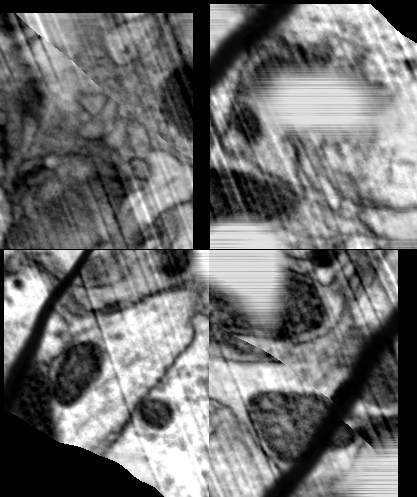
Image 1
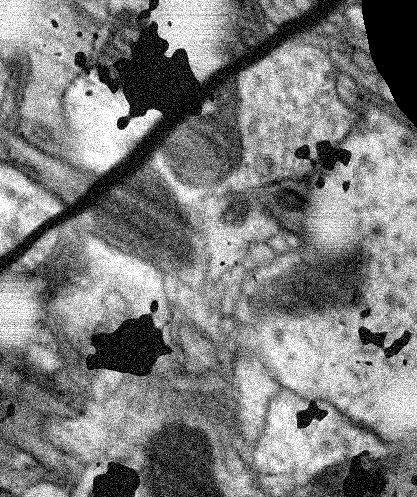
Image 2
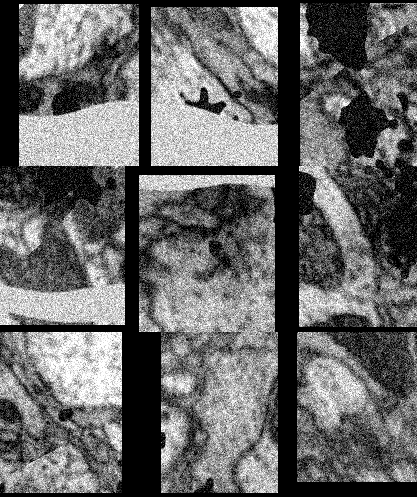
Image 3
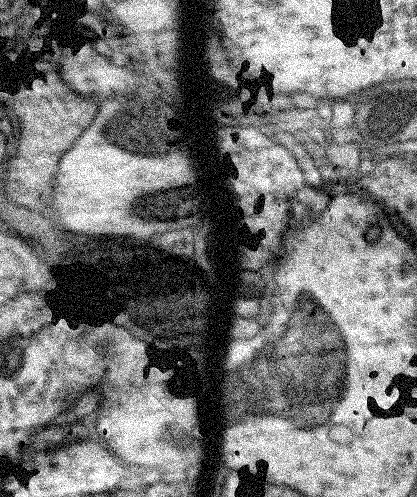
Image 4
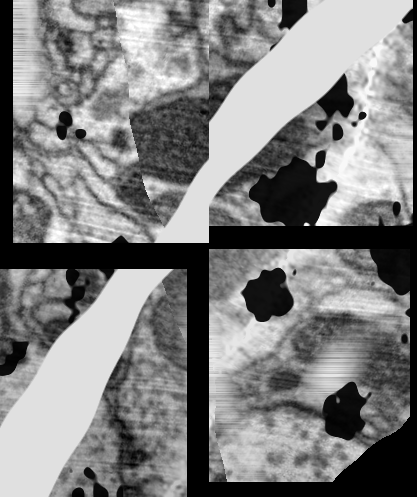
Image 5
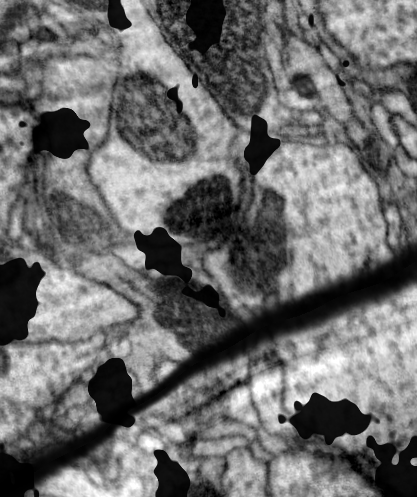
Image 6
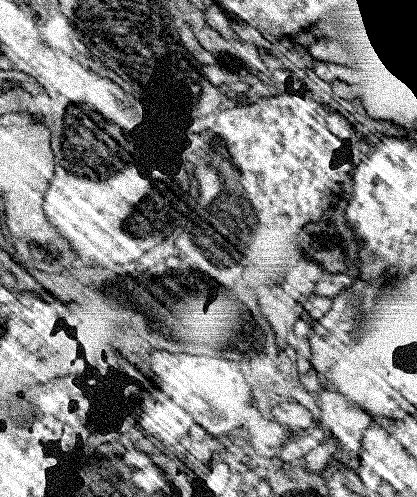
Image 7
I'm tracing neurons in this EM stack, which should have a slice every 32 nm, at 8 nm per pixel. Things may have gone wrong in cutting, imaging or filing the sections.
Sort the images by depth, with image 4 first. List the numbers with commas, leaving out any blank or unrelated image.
4, 5, 2, 7, 1, 3, 6

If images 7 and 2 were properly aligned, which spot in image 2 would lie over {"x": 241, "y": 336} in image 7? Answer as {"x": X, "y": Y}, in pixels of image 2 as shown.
{"x": 176, "y": 251}

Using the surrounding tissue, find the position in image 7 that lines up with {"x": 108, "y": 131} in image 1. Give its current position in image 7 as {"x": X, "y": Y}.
{"x": 194, "y": 462}

